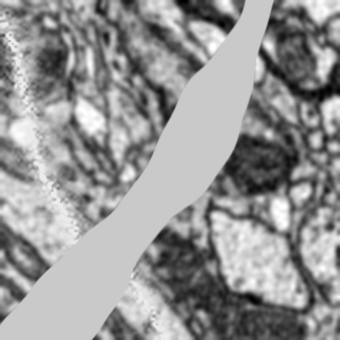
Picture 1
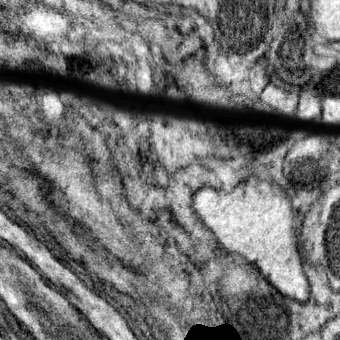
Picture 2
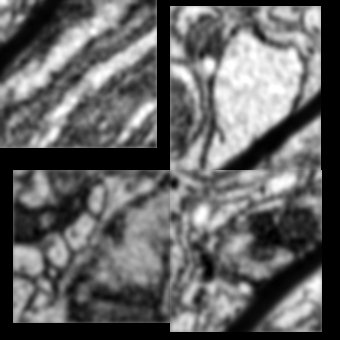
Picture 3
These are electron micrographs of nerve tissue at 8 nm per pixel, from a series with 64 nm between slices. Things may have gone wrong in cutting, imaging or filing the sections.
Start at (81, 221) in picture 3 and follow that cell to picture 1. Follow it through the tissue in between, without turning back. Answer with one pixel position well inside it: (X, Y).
(282, 98)

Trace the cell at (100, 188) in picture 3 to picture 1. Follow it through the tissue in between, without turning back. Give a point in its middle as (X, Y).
(211, 35)

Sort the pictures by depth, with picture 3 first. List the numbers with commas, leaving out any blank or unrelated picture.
3, 2, 1

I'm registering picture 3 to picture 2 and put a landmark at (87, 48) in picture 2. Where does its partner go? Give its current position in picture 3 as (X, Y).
(253, 212)

